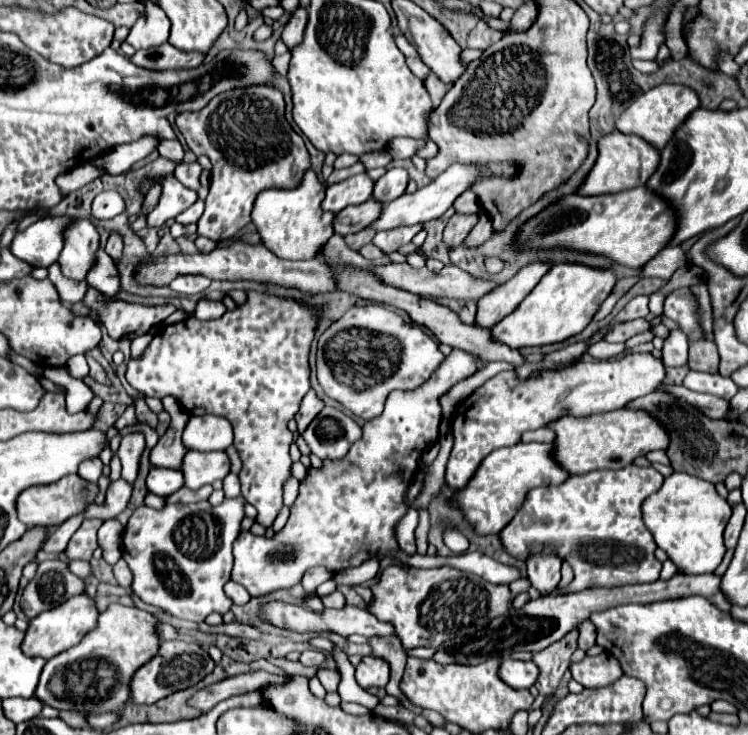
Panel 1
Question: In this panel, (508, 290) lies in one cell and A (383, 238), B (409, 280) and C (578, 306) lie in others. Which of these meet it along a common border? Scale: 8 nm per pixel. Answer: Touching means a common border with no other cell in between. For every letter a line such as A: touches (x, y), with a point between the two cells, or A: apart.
A: apart
B: touches (489, 292)
C: touches (522, 300)

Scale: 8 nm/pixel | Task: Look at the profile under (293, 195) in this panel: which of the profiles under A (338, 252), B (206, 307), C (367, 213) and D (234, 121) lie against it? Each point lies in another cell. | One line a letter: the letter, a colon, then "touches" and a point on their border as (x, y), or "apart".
A: touches (327, 241)
B: apart
C: touches (332, 223)
D: touches (274, 187)

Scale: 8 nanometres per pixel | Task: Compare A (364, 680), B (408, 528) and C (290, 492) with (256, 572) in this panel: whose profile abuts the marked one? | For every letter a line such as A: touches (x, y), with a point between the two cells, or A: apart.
A: apart
B: touches (397, 525)
C: touches (297, 493)

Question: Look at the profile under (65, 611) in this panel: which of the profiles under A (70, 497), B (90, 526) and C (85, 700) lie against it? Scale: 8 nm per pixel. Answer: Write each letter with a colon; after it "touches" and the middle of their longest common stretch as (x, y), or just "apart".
A: apart
B: apart
C: touches (79, 641)

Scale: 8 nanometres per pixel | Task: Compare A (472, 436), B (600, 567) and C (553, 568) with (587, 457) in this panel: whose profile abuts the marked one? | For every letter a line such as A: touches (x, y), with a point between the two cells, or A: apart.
A: touches (583, 415)
B: touches (601, 469)
C: apart

